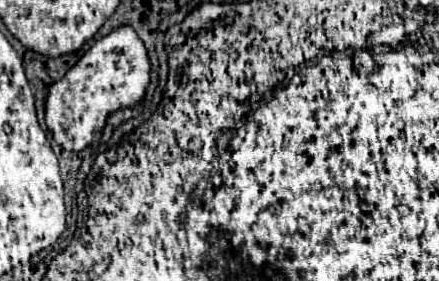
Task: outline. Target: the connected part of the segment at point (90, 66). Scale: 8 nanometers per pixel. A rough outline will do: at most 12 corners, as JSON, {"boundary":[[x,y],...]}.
{"boundary":[[119,26],[51,86],[63,150],[101,138],[151,82],[145,44]]}

